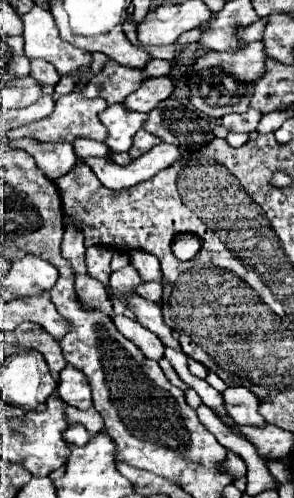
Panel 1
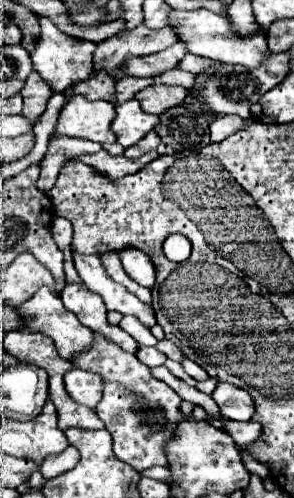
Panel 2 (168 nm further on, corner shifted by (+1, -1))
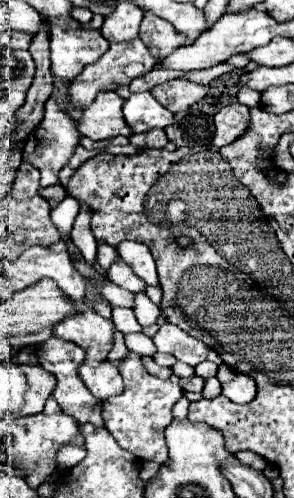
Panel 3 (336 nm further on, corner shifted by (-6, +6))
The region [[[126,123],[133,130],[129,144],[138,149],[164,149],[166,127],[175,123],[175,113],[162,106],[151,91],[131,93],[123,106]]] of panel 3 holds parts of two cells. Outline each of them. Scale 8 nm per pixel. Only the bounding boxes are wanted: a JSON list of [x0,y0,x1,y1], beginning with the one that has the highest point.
[[123,91,175,133],[129,129,168,149]]

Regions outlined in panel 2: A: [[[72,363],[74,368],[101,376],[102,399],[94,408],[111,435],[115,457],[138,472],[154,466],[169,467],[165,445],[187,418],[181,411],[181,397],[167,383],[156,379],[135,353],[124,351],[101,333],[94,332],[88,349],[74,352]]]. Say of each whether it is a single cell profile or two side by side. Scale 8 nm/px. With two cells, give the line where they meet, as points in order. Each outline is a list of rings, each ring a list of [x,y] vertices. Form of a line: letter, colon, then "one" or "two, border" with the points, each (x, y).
A: one

